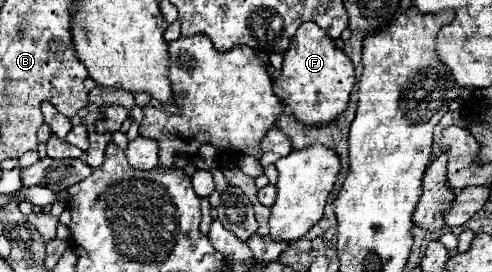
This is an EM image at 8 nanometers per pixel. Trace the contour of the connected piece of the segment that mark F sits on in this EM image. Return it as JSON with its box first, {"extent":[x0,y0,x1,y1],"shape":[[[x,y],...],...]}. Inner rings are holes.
{"extent":[274,22,354,126],"shape":[[[304,22],[284,54],[284,66],[274,80],[274,94],[288,104],[294,118],[304,126],[322,126],[336,120],[348,106],[350,90],[354,86],[354,66],[350,58],[334,46],[332,38],[314,22]]]}

